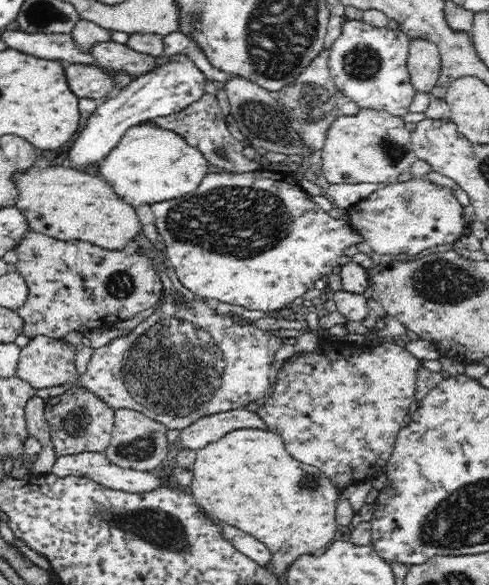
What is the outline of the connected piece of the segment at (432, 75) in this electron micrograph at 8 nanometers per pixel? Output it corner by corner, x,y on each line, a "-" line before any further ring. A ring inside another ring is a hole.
410,39
408,50
409,76
418,91
431,91
440,76
440,55
435,43

